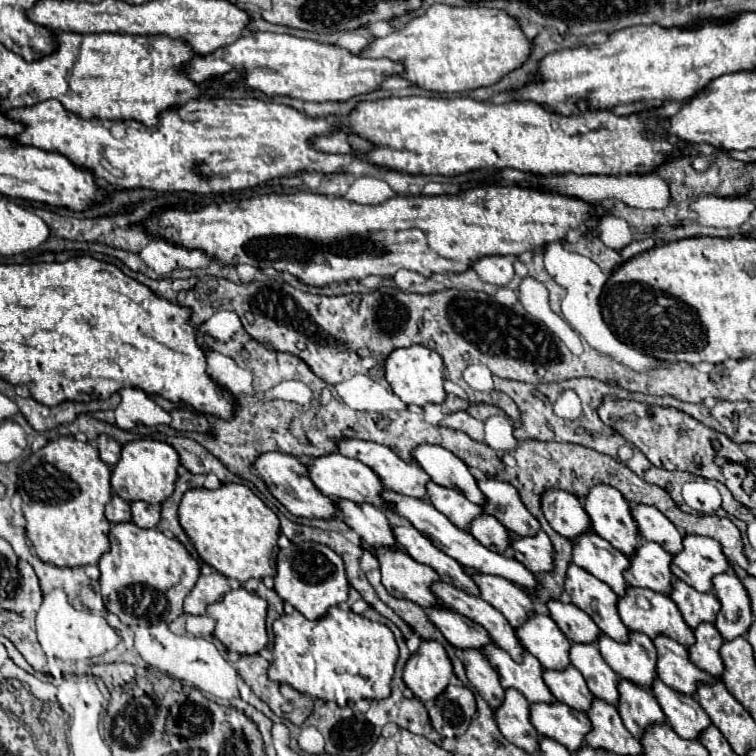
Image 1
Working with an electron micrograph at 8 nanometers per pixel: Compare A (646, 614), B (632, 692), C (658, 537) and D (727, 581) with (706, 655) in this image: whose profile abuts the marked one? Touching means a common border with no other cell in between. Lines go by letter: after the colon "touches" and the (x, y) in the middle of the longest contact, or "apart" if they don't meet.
A: touches (693, 639)
B: apart
C: apart
D: touches (718, 632)

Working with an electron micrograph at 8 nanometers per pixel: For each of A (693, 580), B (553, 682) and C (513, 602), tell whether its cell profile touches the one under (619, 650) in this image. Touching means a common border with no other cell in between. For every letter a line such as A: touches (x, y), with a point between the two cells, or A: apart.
A: apart
B: apart
C: apart

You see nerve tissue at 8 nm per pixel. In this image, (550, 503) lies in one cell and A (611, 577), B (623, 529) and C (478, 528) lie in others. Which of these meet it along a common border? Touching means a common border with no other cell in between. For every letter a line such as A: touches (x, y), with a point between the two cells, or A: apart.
A: touches (580, 534)
B: touches (587, 514)
C: apart

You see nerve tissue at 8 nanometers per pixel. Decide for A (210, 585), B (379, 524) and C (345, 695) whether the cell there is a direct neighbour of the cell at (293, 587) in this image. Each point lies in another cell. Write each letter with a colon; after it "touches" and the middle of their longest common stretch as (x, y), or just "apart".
A: apart
B: apart
C: touches (319, 617)

